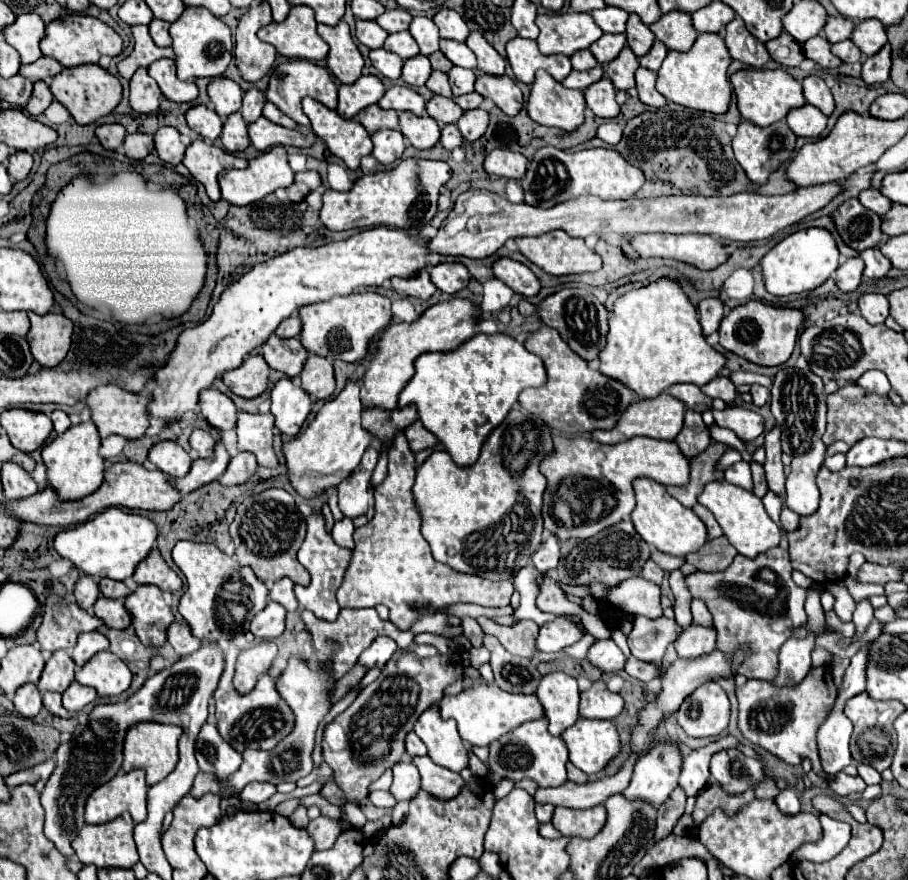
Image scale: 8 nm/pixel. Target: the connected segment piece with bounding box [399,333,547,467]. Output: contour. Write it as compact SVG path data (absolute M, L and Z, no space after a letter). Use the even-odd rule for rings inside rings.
M477 333L455 351L419 355L415 359L415 375L399 395L399 407L415 403L419 419L423 421L425 429L437 435L437 439L443 443L445 451L451 453L457 465L467 467L477 461L483 441L509 415L519 393L527 387L543 387L545 381L547 381L547 371L543 361L537 355L529 353L523 343L503 333L493 333L493 335Z

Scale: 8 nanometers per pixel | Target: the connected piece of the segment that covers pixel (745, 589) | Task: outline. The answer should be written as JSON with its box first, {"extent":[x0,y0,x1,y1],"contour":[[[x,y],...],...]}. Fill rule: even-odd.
{"extent":[685,547,807,679],"contour":[[[775,547],[767,553],[761,553],[755,559],[737,555],[735,561],[723,573],[703,573],[695,571],[685,577],[687,589],[693,599],[705,601],[707,609],[713,615],[717,625],[717,647],[735,651],[737,645],[747,645],[751,657],[739,667],[739,673],[749,679],[773,679],[779,671],[779,649],[791,637],[791,629],[805,625],[807,615],[803,609],[805,589],[795,585],[791,579],[793,567],[789,553],[781,547]],[[761,569],[771,569],[775,573],[775,583],[767,583],[757,577]]]}

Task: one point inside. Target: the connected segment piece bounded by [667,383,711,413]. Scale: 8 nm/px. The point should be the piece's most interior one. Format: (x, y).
(690, 395)

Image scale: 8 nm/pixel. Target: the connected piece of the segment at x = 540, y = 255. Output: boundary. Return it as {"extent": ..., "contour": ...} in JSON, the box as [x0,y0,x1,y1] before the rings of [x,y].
{"extent":[517,229,601,275],"contour":[[[555,229],[539,237],[517,237],[519,251],[549,275],[571,275],[601,269],[601,255],[591,251],[583,239],[573,239]]]}

